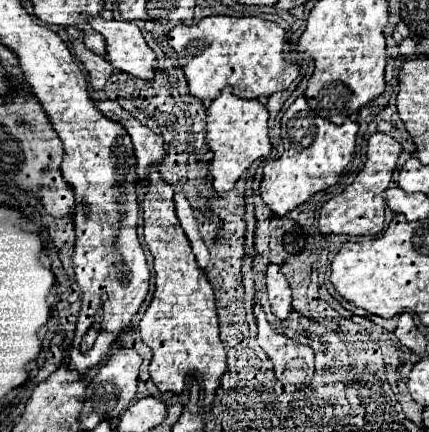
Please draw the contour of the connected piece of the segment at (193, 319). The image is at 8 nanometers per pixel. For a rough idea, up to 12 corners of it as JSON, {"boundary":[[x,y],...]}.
{"boundary":[[157,171],[143,199],[157,389],[225,375],[213,287]]}

